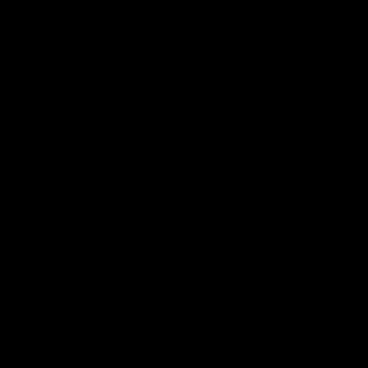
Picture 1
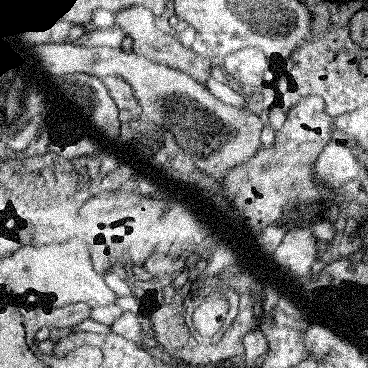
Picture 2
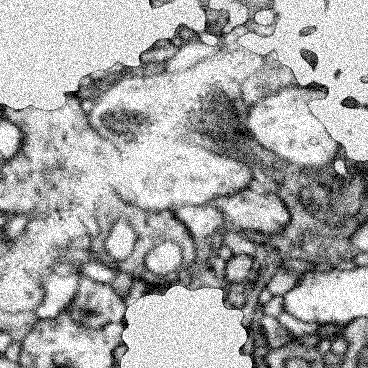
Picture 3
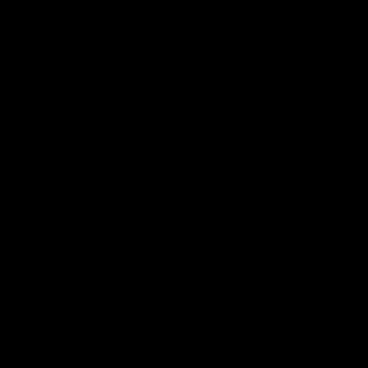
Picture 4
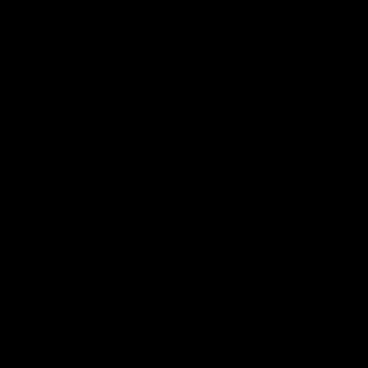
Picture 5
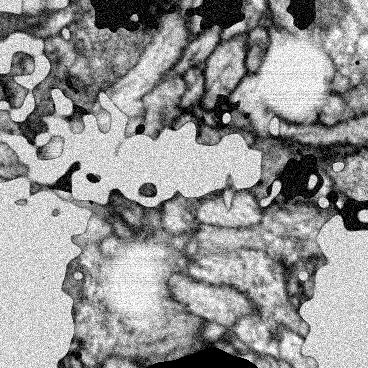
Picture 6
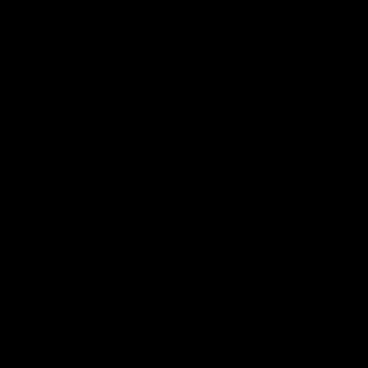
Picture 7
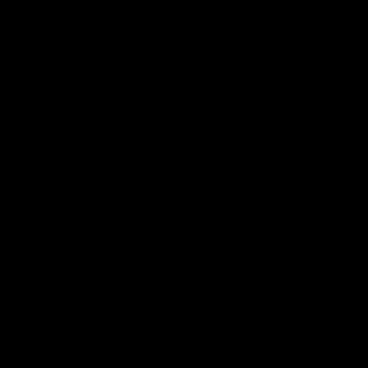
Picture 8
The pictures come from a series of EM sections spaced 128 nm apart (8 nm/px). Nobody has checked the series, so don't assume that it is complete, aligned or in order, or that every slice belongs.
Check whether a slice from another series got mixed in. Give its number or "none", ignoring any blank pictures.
6

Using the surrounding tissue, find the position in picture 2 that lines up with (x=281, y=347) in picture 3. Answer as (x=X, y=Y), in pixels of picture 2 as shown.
(x=98, y=333)

